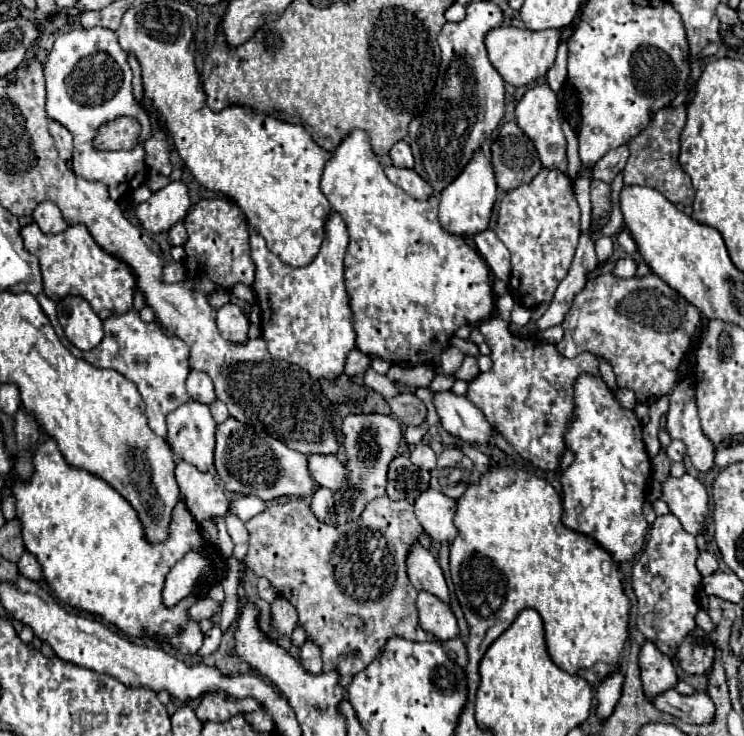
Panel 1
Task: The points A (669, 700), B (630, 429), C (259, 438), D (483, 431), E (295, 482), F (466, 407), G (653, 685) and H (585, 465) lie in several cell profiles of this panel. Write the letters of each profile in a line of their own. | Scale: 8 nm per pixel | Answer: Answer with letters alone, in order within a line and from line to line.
A
B H
C E
D F
G

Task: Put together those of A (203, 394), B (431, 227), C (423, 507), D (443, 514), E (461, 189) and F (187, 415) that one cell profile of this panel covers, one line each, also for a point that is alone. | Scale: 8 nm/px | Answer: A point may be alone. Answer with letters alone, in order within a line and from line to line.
A
B
C D
E
F

